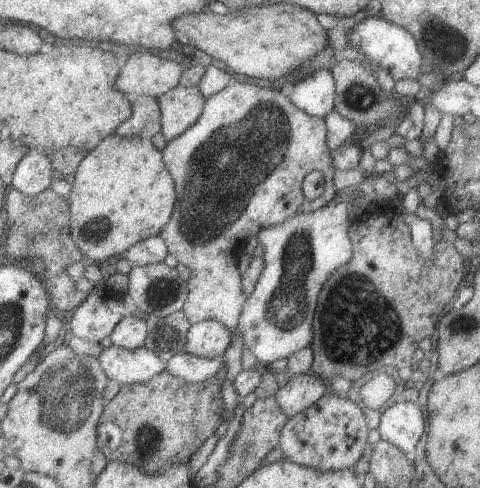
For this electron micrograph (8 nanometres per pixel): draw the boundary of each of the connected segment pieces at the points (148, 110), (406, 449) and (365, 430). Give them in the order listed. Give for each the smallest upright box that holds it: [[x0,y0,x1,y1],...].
[[116,95,162,138],[379,400,427,454],[282,393,371,472]]

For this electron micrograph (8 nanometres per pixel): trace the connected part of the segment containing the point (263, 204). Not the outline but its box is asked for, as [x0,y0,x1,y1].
[160,81,338,331]

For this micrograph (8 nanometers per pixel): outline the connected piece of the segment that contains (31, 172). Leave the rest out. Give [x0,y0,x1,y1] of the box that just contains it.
[12,151,57,197]

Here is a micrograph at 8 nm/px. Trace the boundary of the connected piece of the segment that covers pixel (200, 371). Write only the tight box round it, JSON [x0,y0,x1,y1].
[166,351,223,383]

